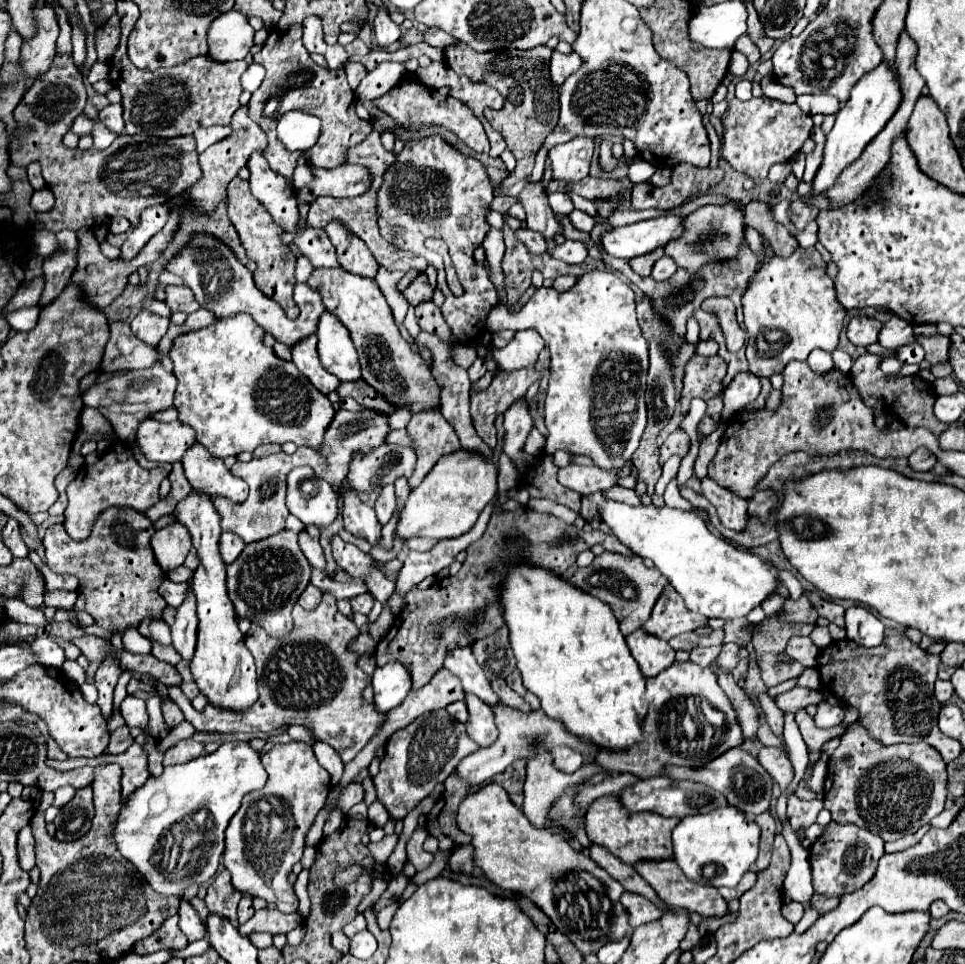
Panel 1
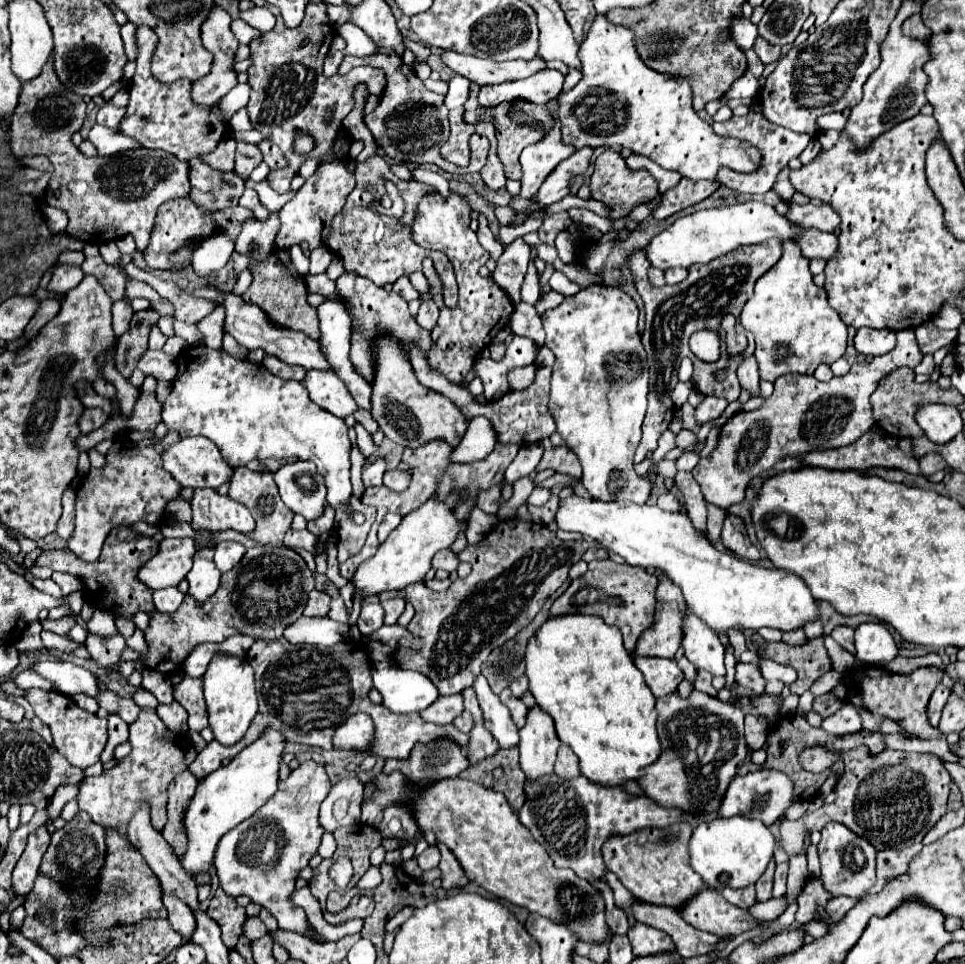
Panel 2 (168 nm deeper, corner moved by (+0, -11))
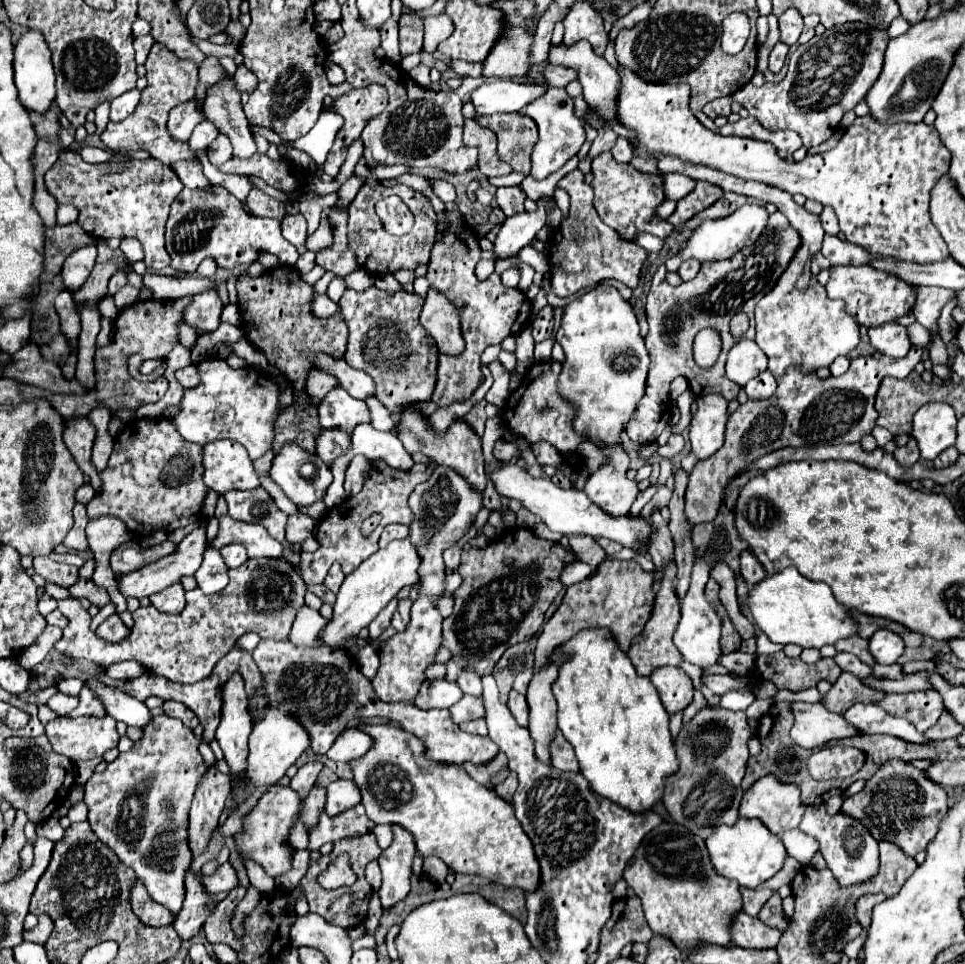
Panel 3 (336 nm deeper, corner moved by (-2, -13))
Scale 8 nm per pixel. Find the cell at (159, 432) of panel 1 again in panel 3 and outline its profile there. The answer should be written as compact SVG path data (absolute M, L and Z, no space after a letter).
M216 440L202 448L202 482L206 488L224 494L228 490L252 490L260 480L246 450L234 440Z

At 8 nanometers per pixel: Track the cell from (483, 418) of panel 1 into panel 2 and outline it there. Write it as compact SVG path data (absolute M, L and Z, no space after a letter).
M412 348L410 350L410 362L412 362L412 368L416 372L416 378L420 380L420 384L424 384L426 388L430 390L436 390L444 396L448 396L468 418L474 418L474 416L486 416L492 424L494 424L494 430L498 434L498 440L502 444L518 444L518 446L528 446L528 444L538 444L542 438L548 438L556 432L556 422L552 420L552 414L548 412L548 396L550 396L550 368L538 368L536 370L536 378L534 382L526 388L526 390L510 390L508 394L504 394L500 400L494 400L494 402L486 402L486 404L480 404L476 402L470 392L462 386L456 386L452 382L448 382L440 372L432 370L424 352L418 350L418 348Z

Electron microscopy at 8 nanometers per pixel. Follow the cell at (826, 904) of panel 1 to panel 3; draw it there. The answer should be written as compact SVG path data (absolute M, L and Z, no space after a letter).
M868 894L868 896L858 898L858 902L856 902L856 920L858 920L858 924L860 924L864 930L870 926L872 908L874 908L878 902L882 902L882 900L886 900L884 894Z

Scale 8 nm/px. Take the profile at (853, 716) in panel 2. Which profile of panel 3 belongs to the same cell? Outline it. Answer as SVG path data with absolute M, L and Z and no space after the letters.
M854 704L844 712L848 724L860 734L890 734L906 742L926 742L926 738L904 718L894 718L874 704Z

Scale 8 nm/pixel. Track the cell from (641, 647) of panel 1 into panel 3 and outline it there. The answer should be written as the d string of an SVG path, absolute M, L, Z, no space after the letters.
M660 666L650 674L650 682L658 690L660 700L670 714L684 710L692 702L692 680L682 668Z

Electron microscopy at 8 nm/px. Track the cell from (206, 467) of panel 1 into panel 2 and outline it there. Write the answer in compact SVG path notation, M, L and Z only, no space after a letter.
M196 488L192 500L192 528L198 532L224 532L236 530L242 534L250 534L256 528L256 522L248 508L230 500L228 496L220 496L214 488Z

